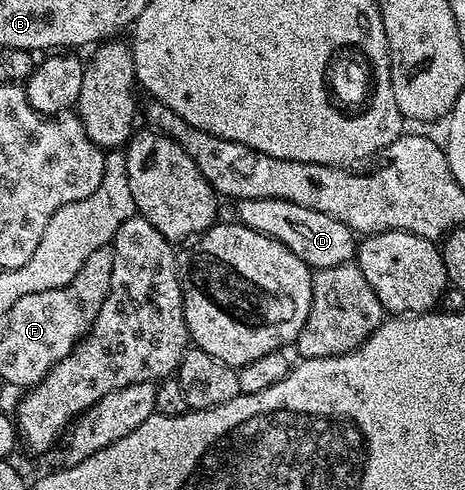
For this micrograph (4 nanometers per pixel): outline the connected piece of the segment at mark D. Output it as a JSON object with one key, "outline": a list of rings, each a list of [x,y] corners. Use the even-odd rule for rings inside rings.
{"outline":[[[282,199],[241,201],[235,208],[240,216],[237,217],[239,224],[266,235],[272,241],[282,243],[313,271],[347,265],[356,256],[358,241],[352,230],[338,223],[338,219],[330,219],[330,215],[322,215],[322,211],[310,211],[310,207],[298,207],[298,203]]]}

